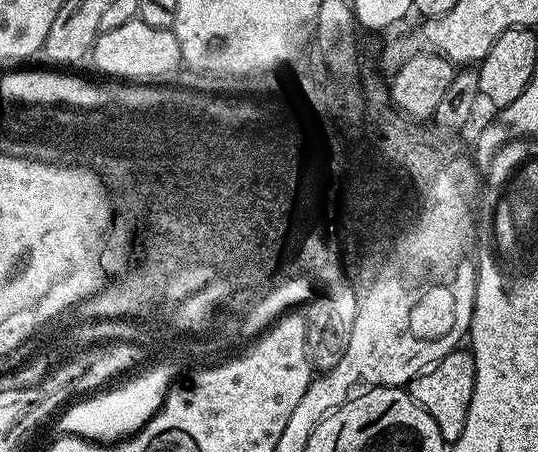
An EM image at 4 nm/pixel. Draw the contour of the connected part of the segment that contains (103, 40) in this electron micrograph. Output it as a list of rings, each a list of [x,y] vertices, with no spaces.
[[[139,17],[126,21],[118,29],[101,31],[92,44],[90,63],[93,63],[102,76],[111,77],[119,81],[135,81],[139,75],[154,75],[172,69],[177,65],[178,53],[181,46],[175,32],[169,29],[160,29],[148,25]]]

